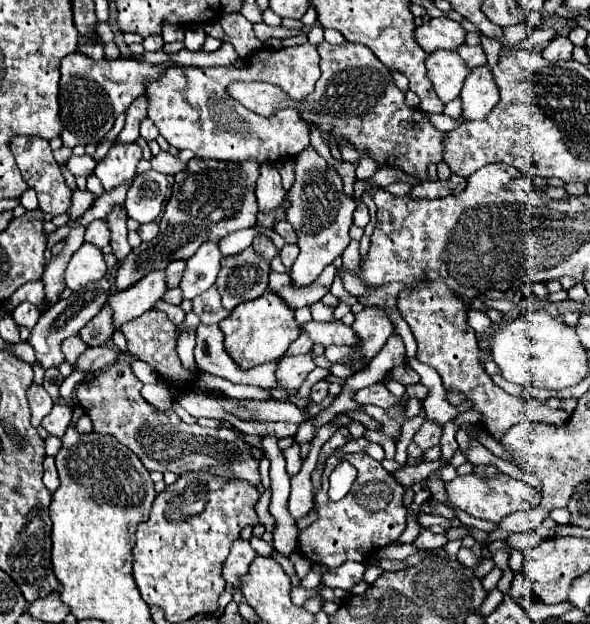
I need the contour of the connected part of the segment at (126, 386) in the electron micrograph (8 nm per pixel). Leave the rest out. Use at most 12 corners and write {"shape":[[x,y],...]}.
{"shape":[[127,362],[77,386],[95,432],[147,470],[257,486],[237,430],[185,424],[141,396]]}

